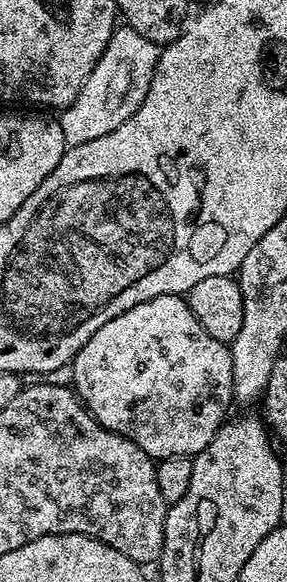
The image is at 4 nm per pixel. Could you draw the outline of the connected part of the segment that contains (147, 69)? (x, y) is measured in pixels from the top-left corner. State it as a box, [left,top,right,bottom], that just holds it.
[58,26,161,146]

